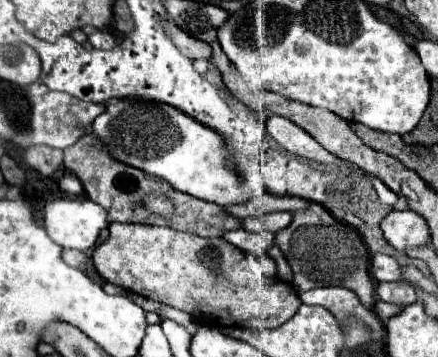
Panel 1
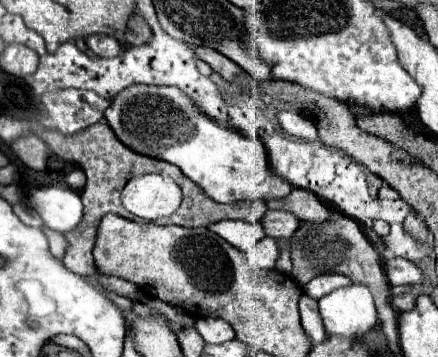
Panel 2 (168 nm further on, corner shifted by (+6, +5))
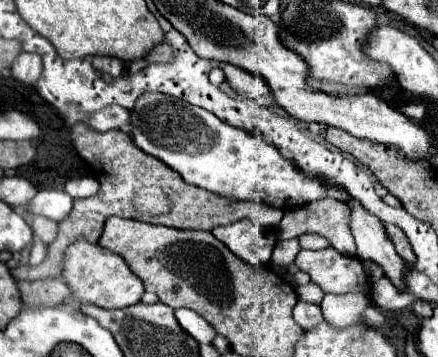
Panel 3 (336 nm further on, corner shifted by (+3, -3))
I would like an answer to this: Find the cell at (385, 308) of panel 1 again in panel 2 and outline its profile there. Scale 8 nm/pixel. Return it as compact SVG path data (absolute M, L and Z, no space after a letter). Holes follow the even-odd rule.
M406 292L406 294L400 294L400 296L392 296L392 306L394 306L396 312L412 310L414 308L414 300L416 300L416 296Z

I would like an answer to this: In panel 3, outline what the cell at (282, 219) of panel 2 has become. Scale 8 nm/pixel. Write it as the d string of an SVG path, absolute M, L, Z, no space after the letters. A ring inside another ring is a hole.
M303 234L303 236L299 236L299 240L301 240L301 248L307 248L307 250L323 250L323 248L329 248L331 246L319 234Z

